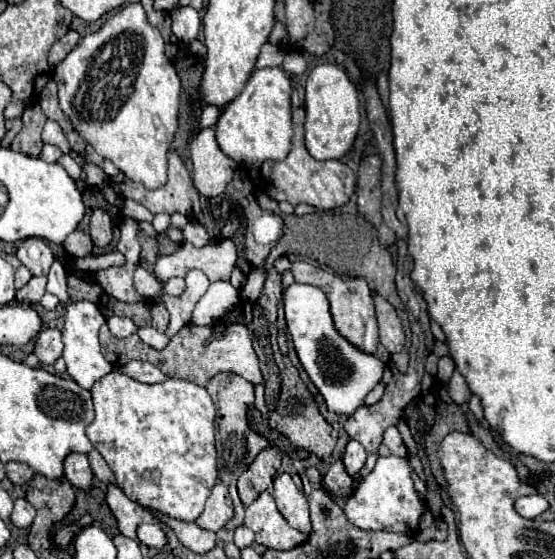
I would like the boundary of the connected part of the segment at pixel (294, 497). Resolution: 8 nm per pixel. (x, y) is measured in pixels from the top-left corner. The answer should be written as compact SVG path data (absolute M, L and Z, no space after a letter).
M288 473L276 475L276 479L274 479L274 499L276 499L278 511L284 515L284 519L294 529L298 529L304 535L308 535L312 531L306 495L300 487L296 487L292 475L288 475Z

